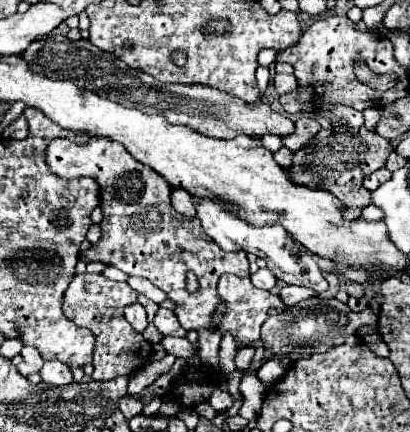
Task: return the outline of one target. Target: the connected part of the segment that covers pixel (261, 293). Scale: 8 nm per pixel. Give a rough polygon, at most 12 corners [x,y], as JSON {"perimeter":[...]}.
{"perimeter":[[223,274],[221,334],[259,340],[261,324],[285,310],[277,294]]}

